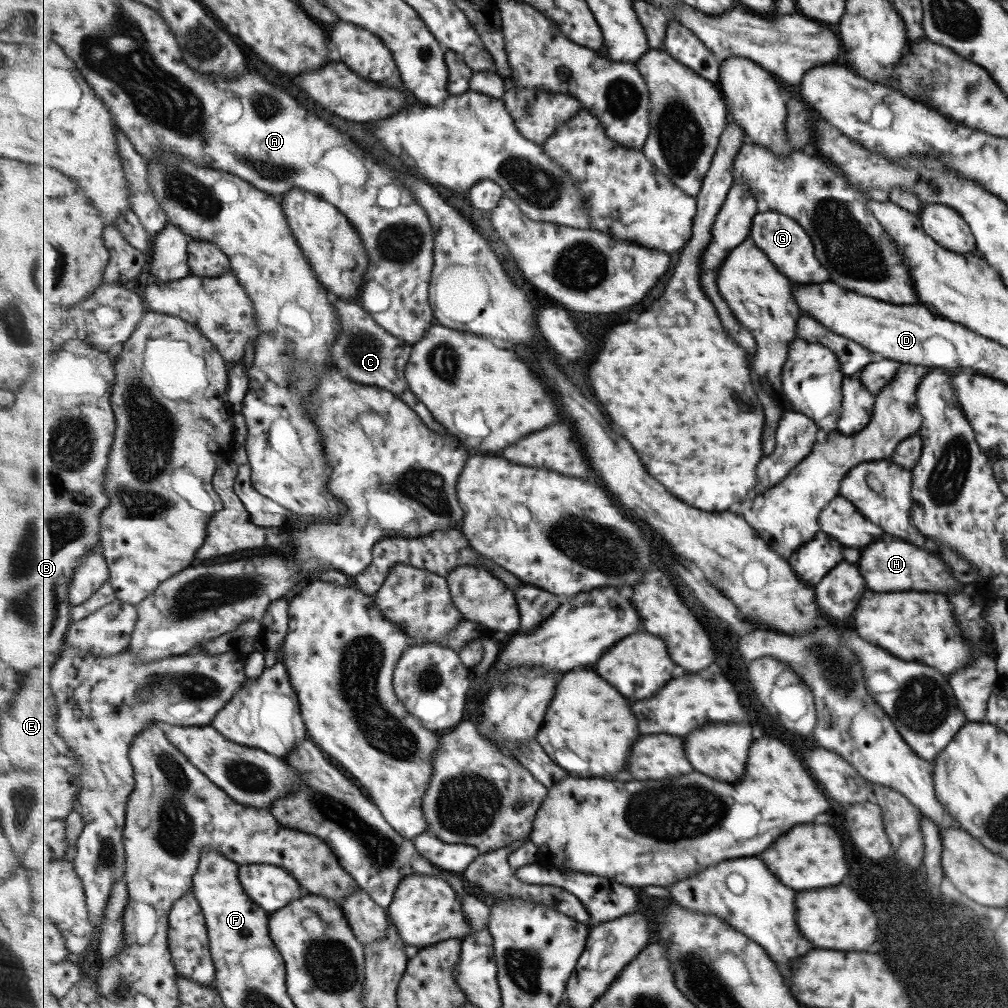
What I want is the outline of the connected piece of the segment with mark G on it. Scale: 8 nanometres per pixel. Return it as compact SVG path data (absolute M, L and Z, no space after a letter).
M777 211L759 212L755 216L750 236L761 248L773 264L793 282L801 284L817 284L829 281L828 271L813 255L811 239L797 219Z

